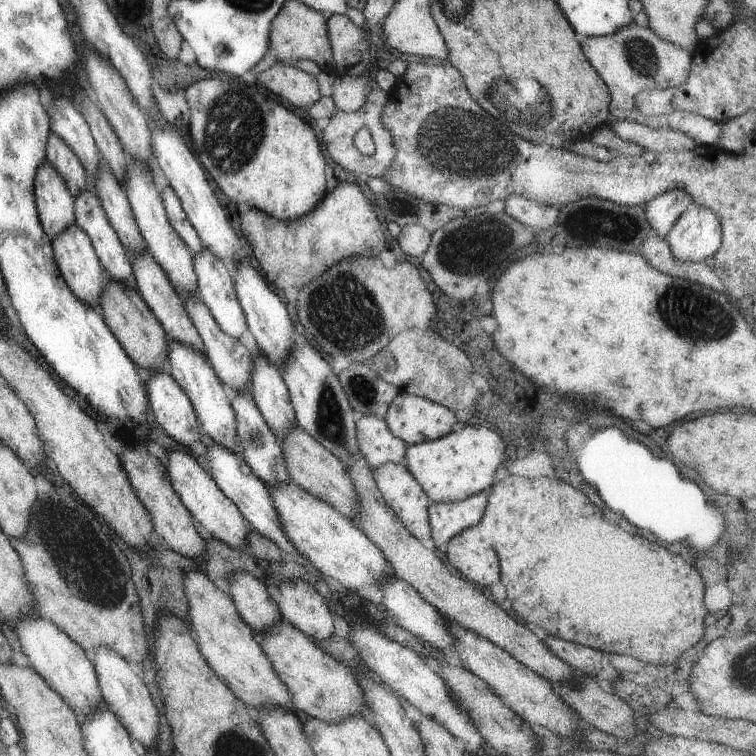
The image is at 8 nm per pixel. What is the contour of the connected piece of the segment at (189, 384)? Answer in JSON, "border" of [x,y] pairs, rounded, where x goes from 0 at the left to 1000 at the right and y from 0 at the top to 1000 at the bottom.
{"border":[[[222,450],[222,472],[218,480],[224,481],[224,495],[228,501],[238,511],[254,534],[265,565],[269,567],[269,578],[296,590],[320,606],[320,593],[316,590],[317,585],[312,575],[308,538],[304,536],[304,520],[286,499],[283,489],[271,474],[271,468],[267,472],[251,460]]]}

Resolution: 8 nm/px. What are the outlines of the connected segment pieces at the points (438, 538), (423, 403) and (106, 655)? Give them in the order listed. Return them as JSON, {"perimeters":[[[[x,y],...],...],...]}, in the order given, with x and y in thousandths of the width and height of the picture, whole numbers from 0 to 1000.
{"perimeters":[[[[634,649],[611,663],[569,663],[566,689],[574,720],[586,720],[612,698],[630,694],[639,683],[644,660],[639,649]]],[[[525,520],[513,534],[508,557],[517,574],[536,587],[575,582],[597,571],[601,546],[573,530],[544,520]]],[[[138,854],[122,862],[126,865],[123,881],[136,930],[155,948],[183,991],[200,991],[212,964],[212,950],[183,885]]]]}

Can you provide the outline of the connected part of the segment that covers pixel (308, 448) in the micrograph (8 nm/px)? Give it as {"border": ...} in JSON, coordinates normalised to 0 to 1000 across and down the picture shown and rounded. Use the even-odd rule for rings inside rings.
{"border":[[[392,565],[380,573],[370,585],[373,602],[381,622],[381,635],[439,669],[456,685],[466,687],[474,679],[476,667],[467,639],[452,611],[440,603],[423,585],[414,582],[401,567]]]}

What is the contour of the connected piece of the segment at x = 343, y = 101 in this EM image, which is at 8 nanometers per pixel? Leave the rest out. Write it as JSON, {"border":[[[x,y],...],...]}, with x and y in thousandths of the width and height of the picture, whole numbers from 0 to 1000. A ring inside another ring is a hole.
{"border":[[[444,98],[439,108],[438,130],[446,146],[471,147],[481,135],[488,116],[484,101],[462,101]]]}

